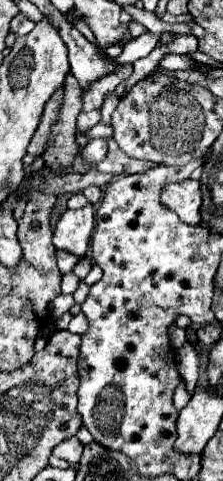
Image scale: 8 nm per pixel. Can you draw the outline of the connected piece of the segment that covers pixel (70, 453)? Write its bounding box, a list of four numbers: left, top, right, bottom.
[53,437,83,465]

